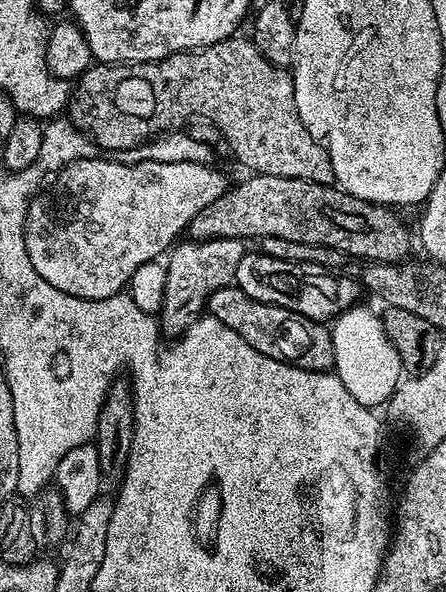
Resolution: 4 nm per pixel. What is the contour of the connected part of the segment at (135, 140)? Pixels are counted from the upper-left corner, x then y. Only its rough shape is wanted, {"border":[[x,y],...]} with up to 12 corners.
{"border":[[252,39],[94,63],[67,119],[109,154],[202,116],[250,173],[333,184]]}

